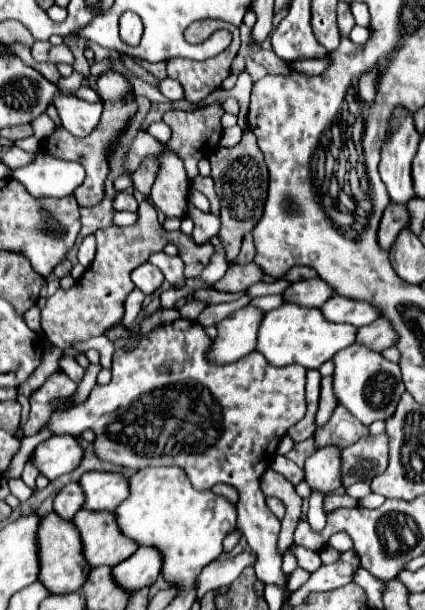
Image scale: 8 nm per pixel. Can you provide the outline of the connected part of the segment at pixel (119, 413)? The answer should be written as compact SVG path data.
M179 318L169 326L151 330L133 350L115 350L113 378L109 384L97 384L89 398L81 404L55 410L43 430L69 436L81 436L85 430L93 430L93 450L99 460L129 470L177 466L185 470L187 478L197 490L211 490L219 482L231 484L239 492L237 528L245 534L249 548L257 554L257 578L265 584L285 584L287 576L281 572L281 556L277 552L279 520L265 504L259 478L277 456L277 446L283 434L305 414L307 370L303 366L285 366L285 370L277 370L277 366L269 366L269 362L265 362L265 358L257 352L247 354L235 364L215 366L205 360L209 344L211 338L203 332L203 326L193 320Z

